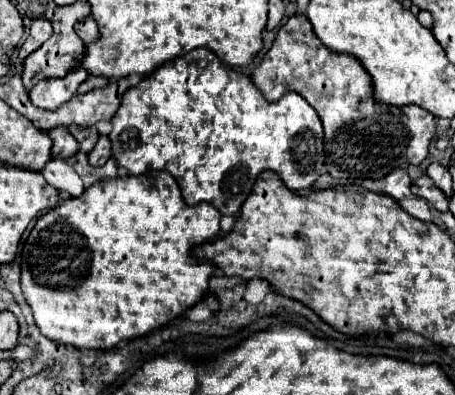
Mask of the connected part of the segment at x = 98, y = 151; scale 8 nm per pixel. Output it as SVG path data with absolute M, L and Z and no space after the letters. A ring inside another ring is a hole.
M100 135L94 149L88 153L88 161L98 167L98 165L104 165L108 157L110 157L110 139L106 135Z

